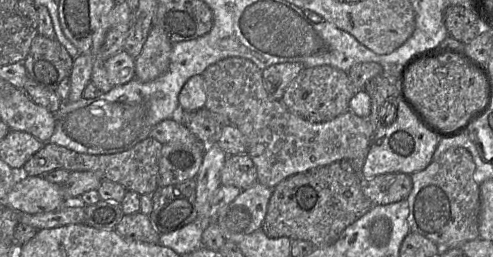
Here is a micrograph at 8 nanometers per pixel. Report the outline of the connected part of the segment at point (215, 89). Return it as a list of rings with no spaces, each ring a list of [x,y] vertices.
[[[228,57],[210,65],[201,74],[207,96],[204,108],[222,115],[243,134],[247,142],[246,154],[250,156],[257,170],[257,183],[274,188],[289,176],[340,160],[349,161],[362,178],[363,165],[373,138],[373,126],[368,119],[361,118],[351,111],[325,122],[310,122],[298,117],[290,112],[281,100],[269,97],[262,73],[263,70],[248,59]]]

